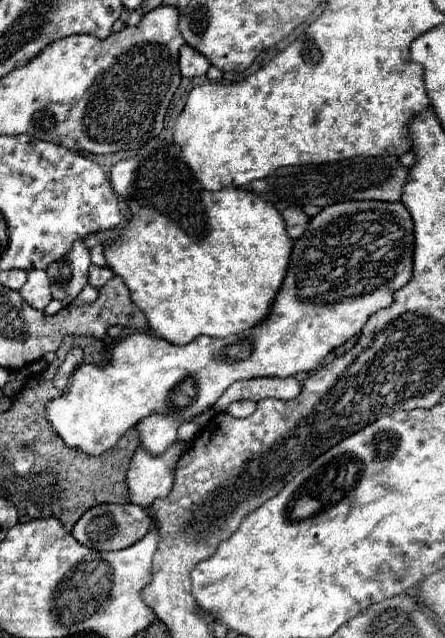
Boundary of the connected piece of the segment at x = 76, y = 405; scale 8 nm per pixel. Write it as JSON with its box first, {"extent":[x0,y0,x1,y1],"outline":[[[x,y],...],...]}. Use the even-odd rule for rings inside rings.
{"extent":[45,201,413,455],"outline":[[[343,201],[329,205],[309,221],[307,233],[295,241],[285,285],[273,303],[269,319],[265,319],[259,327],[225,339],[201,335],[181,347],[153,335],[133,333],[111,349],[107,363],[83,363],[77,367],[65,393],[49,401],[45,409],[47,421],[67,447],[87,455],[103,455],[105,451],[113,449],[131,427],[149,415],[171,415],[173,411],[181,419],[189,421],[209,411],[235,381],[253,377],[291,377],[301,371],[313,371],[327,353],[359,335],[373,313],[389,307],[395,291],[407,285],[411,277],[413,221],[403,203]]]}

